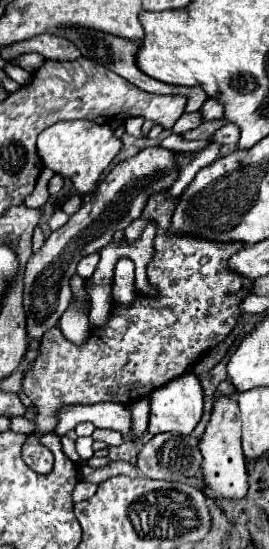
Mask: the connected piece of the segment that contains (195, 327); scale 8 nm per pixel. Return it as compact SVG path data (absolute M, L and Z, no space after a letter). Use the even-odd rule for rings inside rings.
M166 192L154 194L154 196L150 196L148 206L144 208L142 216L138 220L134 220L124 232L128 240L136 240L136 238L140 238L142 228L146 226L148 220L158 222L158 232L154 238L156 254L154 254L152 264L148 264L148 280L150 280L150 284L154 284L158 288L160 296L154 298L154 296L138 294L136 302L130 308L118 308L118 306L112 308L110 320L104 326L94 328L90 332L90 338L86 340L86 344L80 344L80 346L68 342L62 336L58 326L50 328L44 334L40 356L34 362L34 368L26 370L26 378L22 382L24 394L32 400L34 408L38 412L36 430L32 432L36 438L30 438L26 442L26 446L22 448L22 458L34 472L50 472L52 470L54 458L52 458L50 450L38 442L38 438L42 434L54 430L56 412L62 404L96 404L96 402L130 404L130 402L136 402L138 398L154 392L156 388L164 386L166 382L188 372L192 368L192 364L206 350L220 344L230 334L230 330L242 320L242 312L238 310L238 304L244 296L248 296L252 280L242 282L242 278L238 278L238 274L222 274L222 262L226 262L226 258L230 258L230 254L234 254L234 250L240 250L242 244L240 242L228 242L228 244L202 242L198 238L166 238L166 234L162 234L162 230L166 230L166 226L170 224L172 208L174 208L174 200L168 200Z

